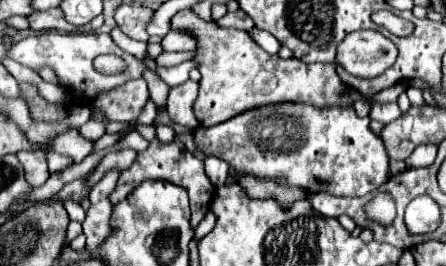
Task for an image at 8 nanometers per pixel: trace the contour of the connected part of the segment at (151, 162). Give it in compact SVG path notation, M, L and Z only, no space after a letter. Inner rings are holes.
M157 139L151 141L149 147L137 155L135 163L131 165L131 169L127 169L127 171L121 173L121 177L117 181L117 187L111 193L111 197L109 197L111 203L123 201L141 181L147 181L147 179L171 181L171 183L187 189L189 201L191 201L191 213L193 213L191 215L191 227L197 227L199 225L199 221L205 217L205 213L207 213L207 209L211 205L211 199L215 195L215 187L213 187L213 183L207 179L207 175L203 171L203 159L195 157L193 153L189 153L179 139L175 139L171 143L161 143Z

